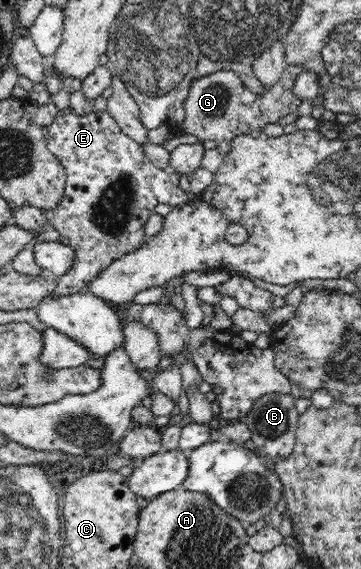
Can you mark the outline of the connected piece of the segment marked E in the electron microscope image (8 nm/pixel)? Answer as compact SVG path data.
M72 106L59 109L56 119L48 126L47 148L64 166L67 187L63 200L55 209L46 212L48 220L60 232L60 237L75 253L70 269L58 277L53 298L60 299L76 293L81 293L103 269L106 269L115 259L128 255L148 243L146 223L150 215L156 213L158 205L180 206L190 199L194 193L184 193L170 179L170 173L165 172L148 159L144 148L136 143L118 124L116 118L110 116L108 110L92 110L89 114L78 114Z

